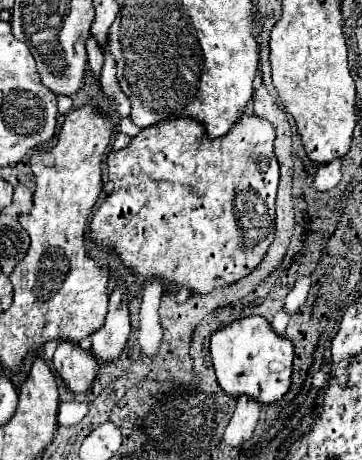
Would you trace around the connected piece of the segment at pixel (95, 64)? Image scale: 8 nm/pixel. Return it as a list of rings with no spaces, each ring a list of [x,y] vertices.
[[[94,36],[88,38],[86,50],[88,50],[88,64],[90,64],[90,70],[92,70],[92,74],[94,74],[94,80],[98,82],[98,80],[100,80],[100,74],[102,74],[102,66],[104,66],[104,54],[102,54],[102,50],[98,48]]]

